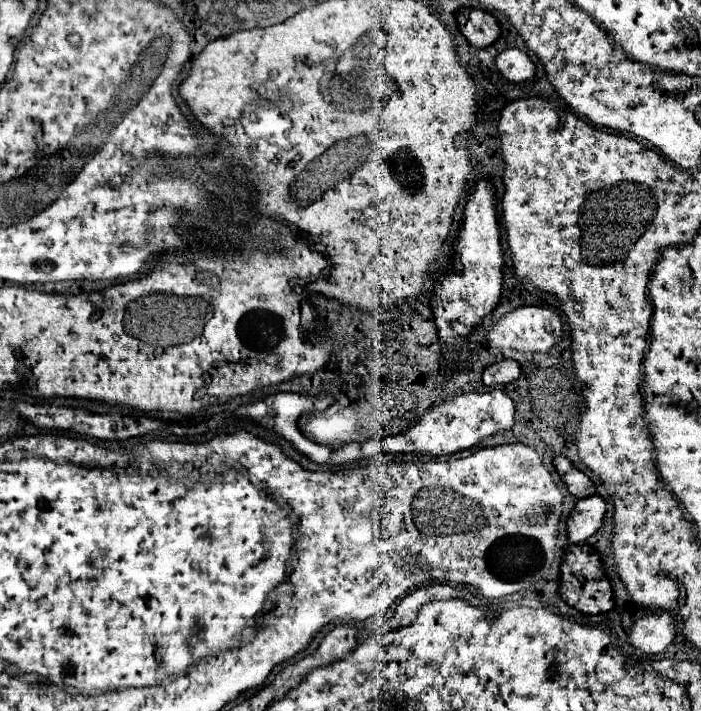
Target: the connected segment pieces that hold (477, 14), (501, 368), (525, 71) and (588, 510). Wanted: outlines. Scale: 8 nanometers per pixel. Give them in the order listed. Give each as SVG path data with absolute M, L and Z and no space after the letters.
M473 7L459 9L455 19L457 19L459 31L473 47L479 47L479 49L489 47L499 37L497 21L481 9L473 9Z
M503 359L499 363L493 363L489 367L485 367L483 371L483 383L493 387L493 385L507 385L511 381L515 381L521 375L521 367L517 361L511 359Z
M505 49L497 55L495 59L495 65L499 69L499 73L507 79L507 81L513 81L513 83L519 83L519 81L527 81L533 77L535 73L535 65L533 61L529 59L529 55L521 49Z
M599 495L579 499L567 517L567 539L571 543L583 543L589 539L603 525L605 511L605 501Z

